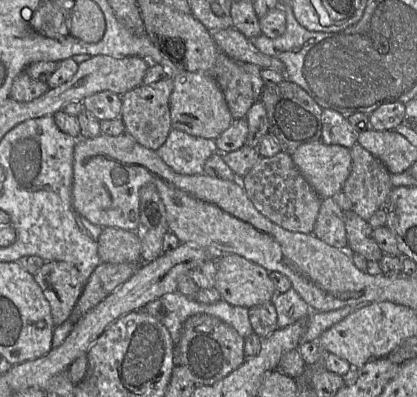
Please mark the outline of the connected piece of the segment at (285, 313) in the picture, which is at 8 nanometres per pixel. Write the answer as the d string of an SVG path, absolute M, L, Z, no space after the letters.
M294 288L283 293L277 293L272 300L277 312L277 327L279 329L301 319L308 319L313 312Z

